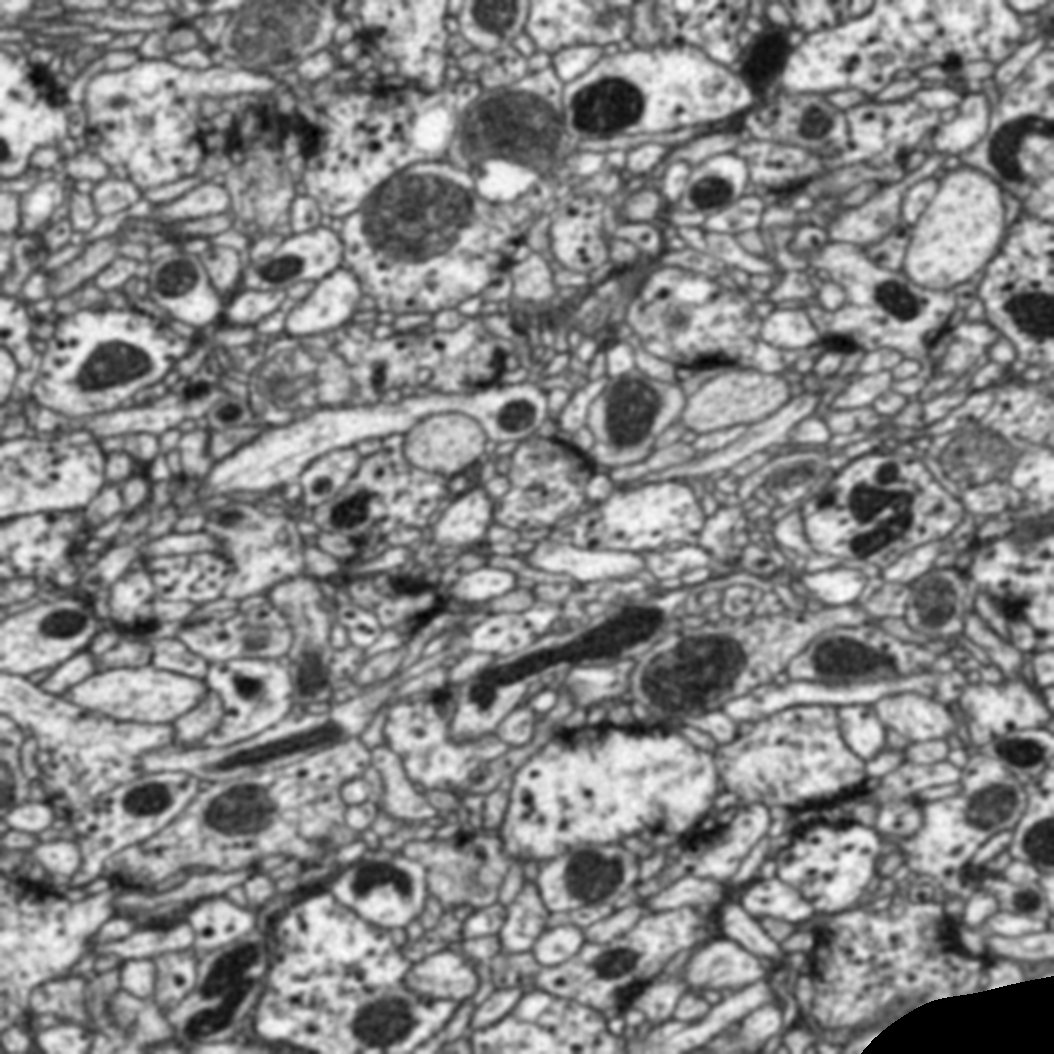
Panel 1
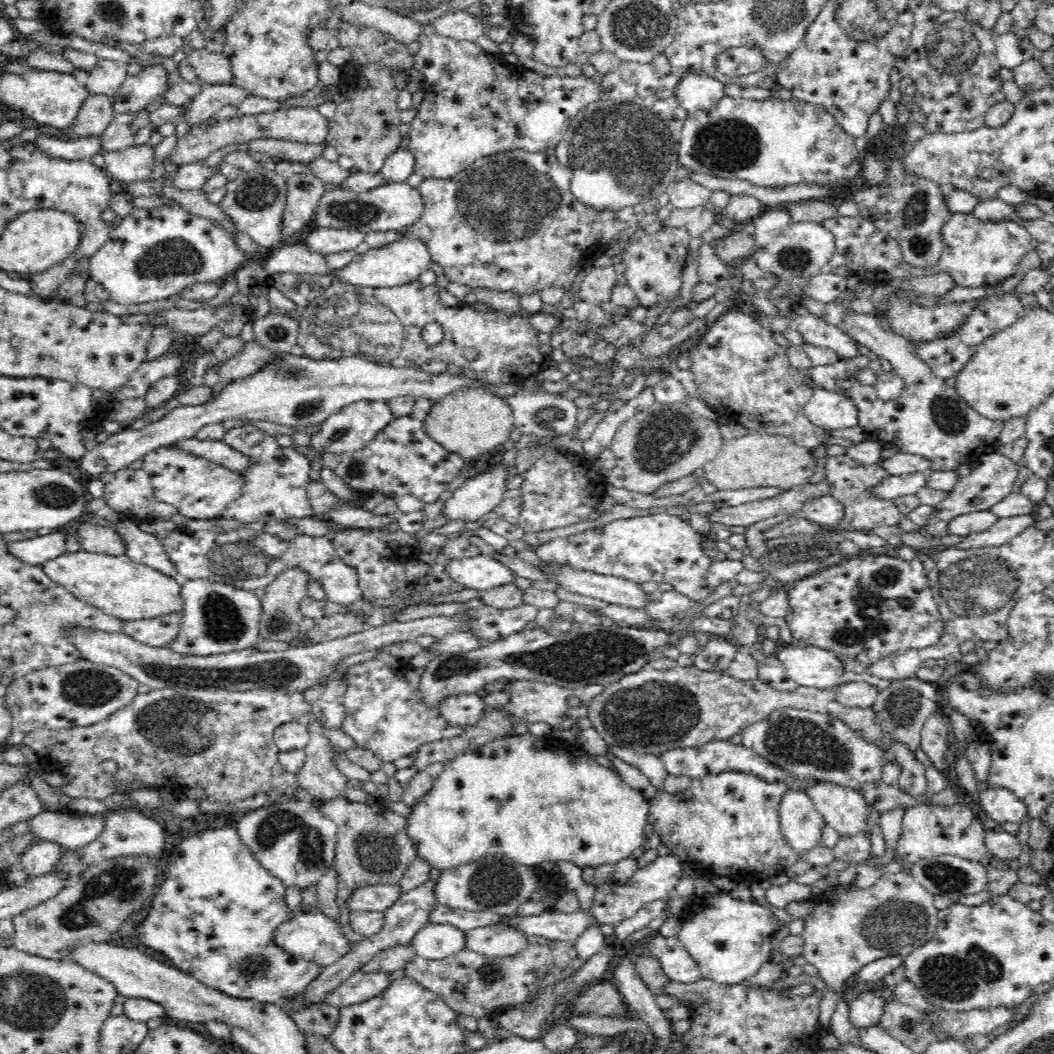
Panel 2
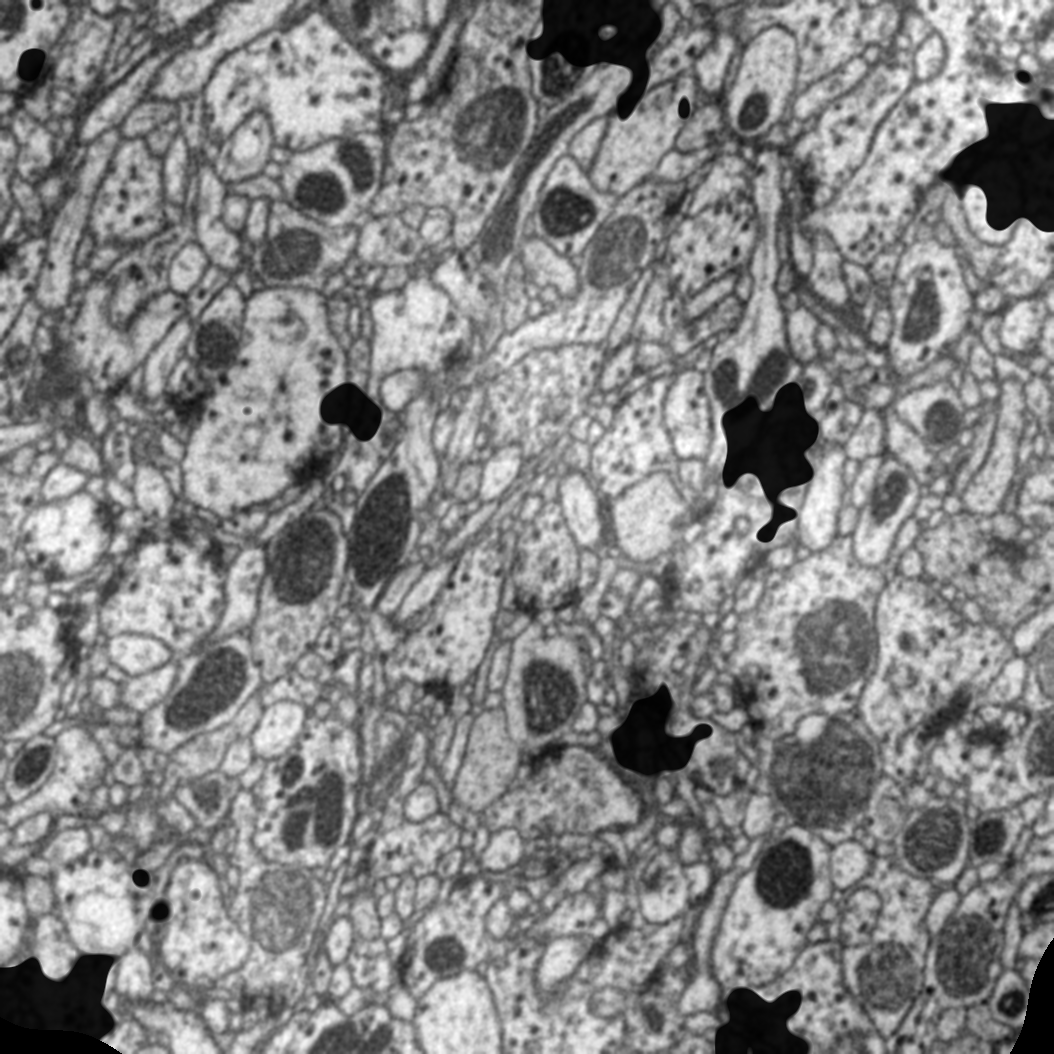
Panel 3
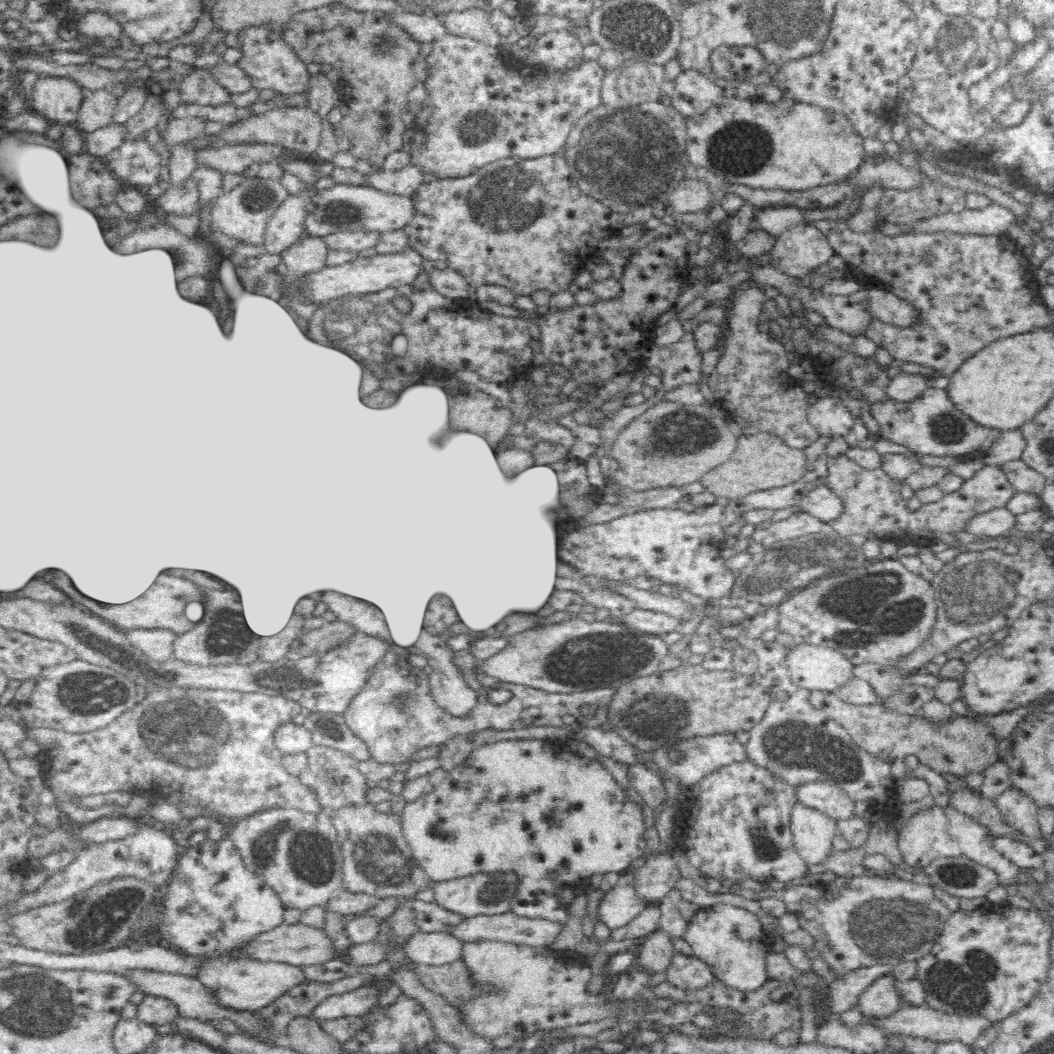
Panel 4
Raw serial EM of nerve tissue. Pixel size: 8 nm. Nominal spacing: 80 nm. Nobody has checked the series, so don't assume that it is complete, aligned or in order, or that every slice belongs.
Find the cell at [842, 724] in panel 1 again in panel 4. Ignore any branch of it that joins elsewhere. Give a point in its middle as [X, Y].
[813, 832]

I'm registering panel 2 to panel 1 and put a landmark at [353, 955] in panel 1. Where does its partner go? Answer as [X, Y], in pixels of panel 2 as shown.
[243, 891]

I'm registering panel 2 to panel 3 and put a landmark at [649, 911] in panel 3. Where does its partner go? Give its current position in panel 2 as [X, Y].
[823, 254]

